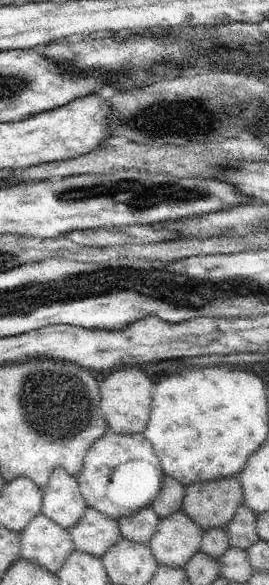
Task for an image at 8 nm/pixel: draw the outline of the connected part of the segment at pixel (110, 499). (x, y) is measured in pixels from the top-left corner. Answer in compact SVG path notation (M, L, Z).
M108 431L87 451L78 485L87 507L119 520L151 505L165 476L154 447L143 433L120 435Z

